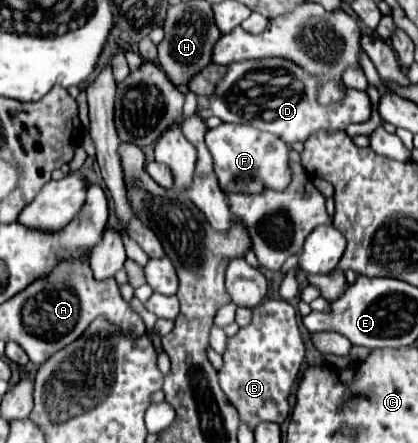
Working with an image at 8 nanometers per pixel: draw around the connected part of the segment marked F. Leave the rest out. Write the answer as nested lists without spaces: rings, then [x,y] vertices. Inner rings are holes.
[[[219,124],[213,130],[207,130],[205,144],[213,156],[215,174],[219,178],[219,184],[231,192],[249,192],[257,194],[265,188],[283,190],[289,182],[289,146],[275,138],[273,134],[253,130],[251,126],[239,126],[239,124]]]

